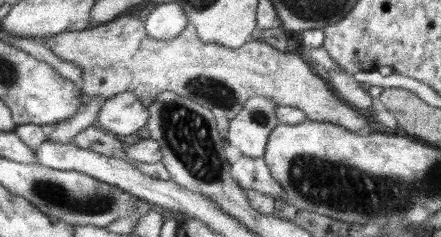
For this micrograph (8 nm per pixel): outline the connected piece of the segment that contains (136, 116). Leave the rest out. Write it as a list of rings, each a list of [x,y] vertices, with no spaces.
[[[122,92],[107,98],[96,118],[103,131],[117,136],[129,136],[145,129],[147,119],[147,107],[131,92]]]

